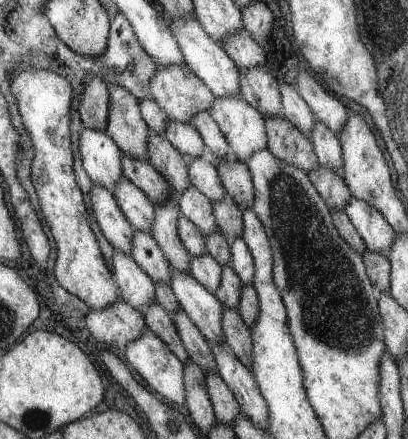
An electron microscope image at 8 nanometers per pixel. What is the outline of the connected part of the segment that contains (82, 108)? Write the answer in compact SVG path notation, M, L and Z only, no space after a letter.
M88 76L79 96L79 117L89 129L105 131L109 115L109 92L107 85L98 76Z

